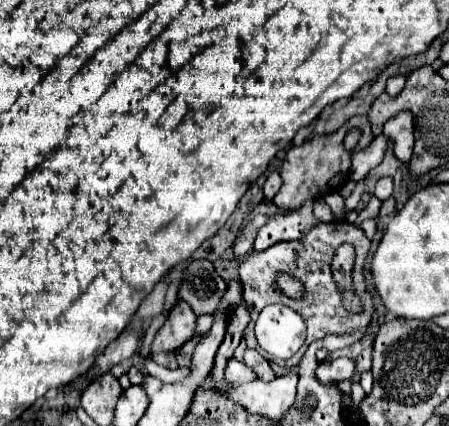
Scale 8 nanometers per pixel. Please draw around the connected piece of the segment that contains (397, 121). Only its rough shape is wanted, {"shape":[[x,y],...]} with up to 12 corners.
{"shape":[[411,114],[391,118],[383,136],[393,142],[399,162],[413,154]]}

